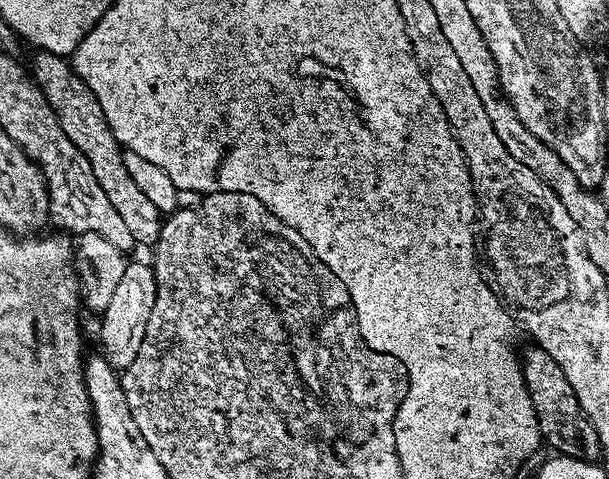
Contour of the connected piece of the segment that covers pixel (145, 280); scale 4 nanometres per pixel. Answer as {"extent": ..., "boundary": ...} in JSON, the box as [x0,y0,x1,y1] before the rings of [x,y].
{"extent":[99,263,155,381],"boundary":[[[129,263],[114,298],[103,317],[104,324],[99,325],[102,338],[102,351],[106,354],[106,366],[110,366],[110,374],[122,381],[126,373],[131,371],[132,365],[137,362],[141,352],[141,343],[145,339],[146,329],[149,325],[151,312],[155,302],[155,275],[151,267],[144,264]]]}

